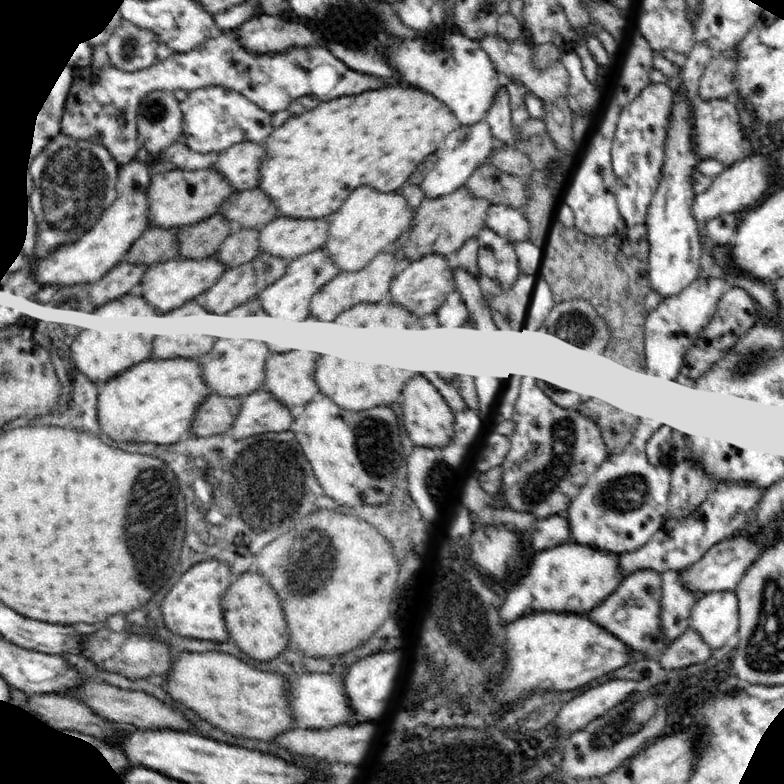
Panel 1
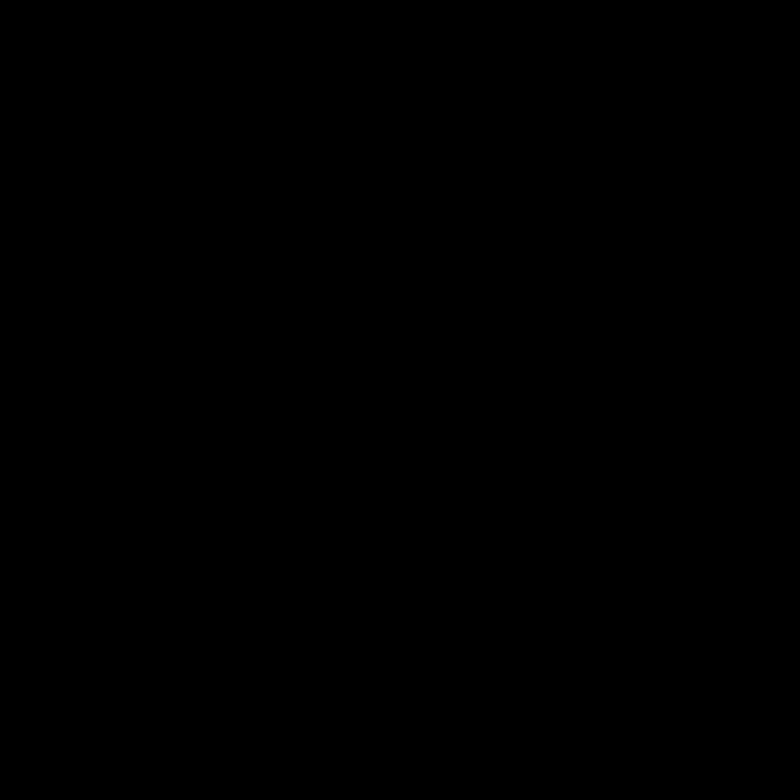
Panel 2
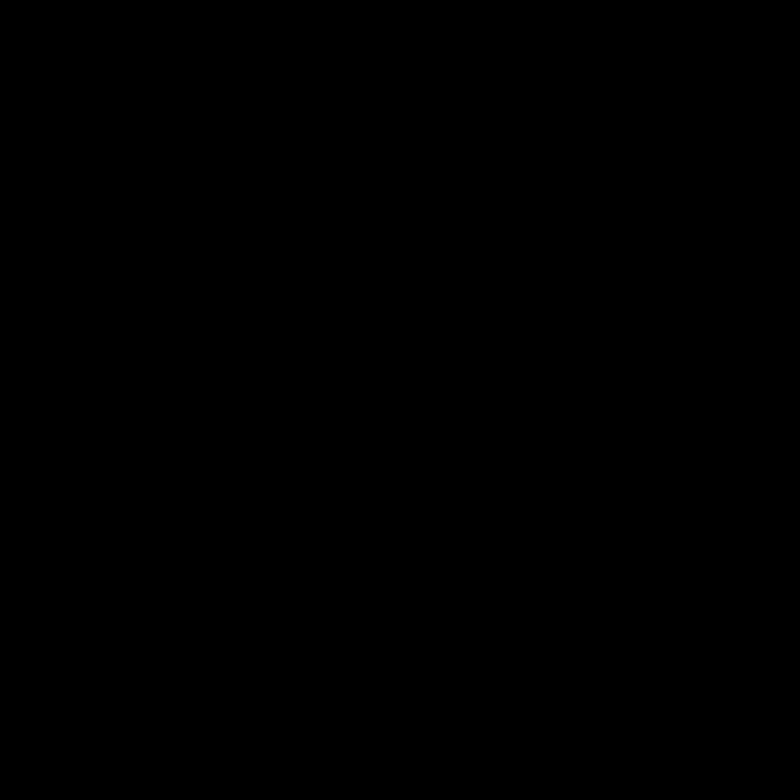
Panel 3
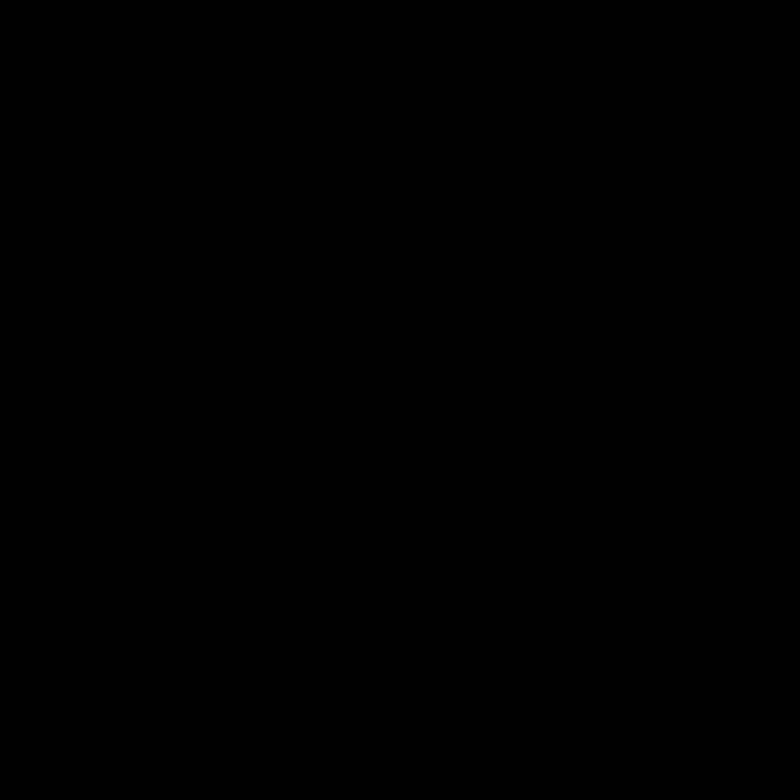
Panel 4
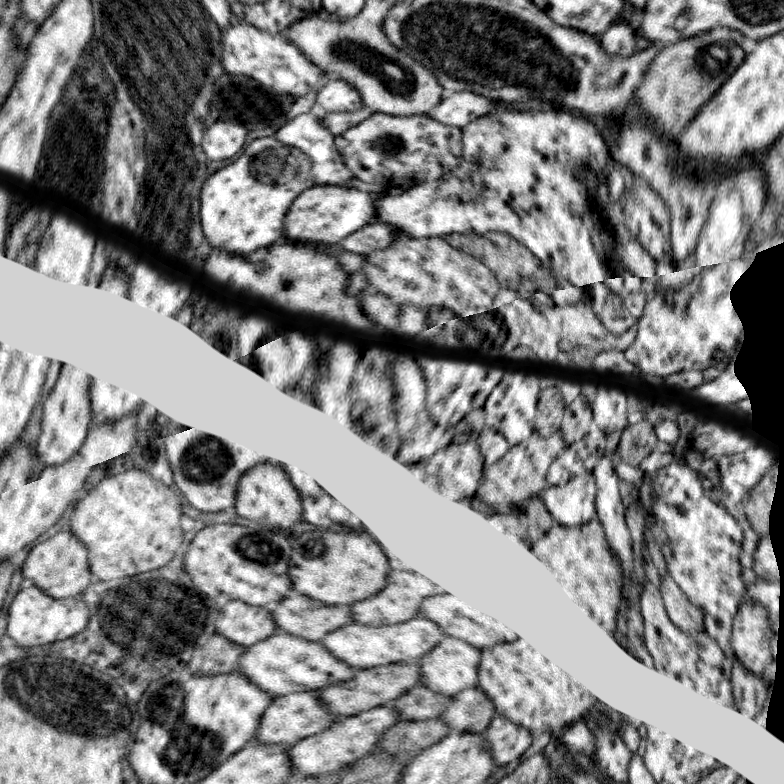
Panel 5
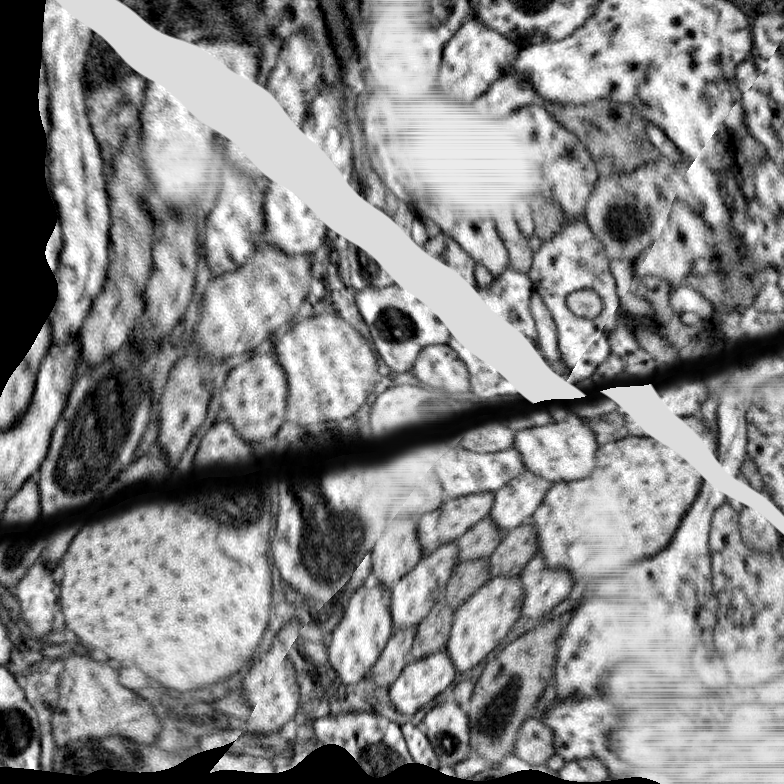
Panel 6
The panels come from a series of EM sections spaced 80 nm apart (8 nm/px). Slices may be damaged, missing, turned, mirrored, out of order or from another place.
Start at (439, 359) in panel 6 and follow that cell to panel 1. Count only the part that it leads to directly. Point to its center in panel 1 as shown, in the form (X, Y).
(427, 415)

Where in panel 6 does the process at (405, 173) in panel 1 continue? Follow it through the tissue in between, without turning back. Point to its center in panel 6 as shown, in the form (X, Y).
(640, 482)

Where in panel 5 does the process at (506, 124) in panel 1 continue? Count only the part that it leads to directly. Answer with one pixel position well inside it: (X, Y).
(585, 453)

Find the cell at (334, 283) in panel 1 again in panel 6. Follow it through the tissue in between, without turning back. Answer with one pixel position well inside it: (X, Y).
(494, 435)

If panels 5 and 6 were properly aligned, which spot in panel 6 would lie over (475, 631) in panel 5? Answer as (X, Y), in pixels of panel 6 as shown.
(545, 468)

